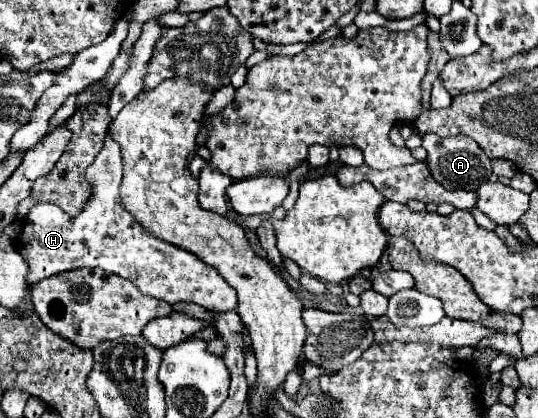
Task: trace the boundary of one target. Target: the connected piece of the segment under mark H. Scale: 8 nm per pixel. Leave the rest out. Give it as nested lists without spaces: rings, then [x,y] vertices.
[[[107,132],[101,152],[87,166],[91,198],[85,202],[83,210],[75,218],[67,216],[61,208],[55,208],[53,204],[37,204],[29,210],[19,236],[19,254],[29,264],[29,284],[67,270],[99,266],[105,272],[131,280],[143,294],[165,300],[169,304],[187,300],[215,312],[233,310],[237,306],[235,290],[217,274],[215,268],[207,266],[191,252],[179,250],[179,246],[167,244],[165,240],[151,236],[123,208],[123,200],[119,196],[121,178],[121,148]]]

